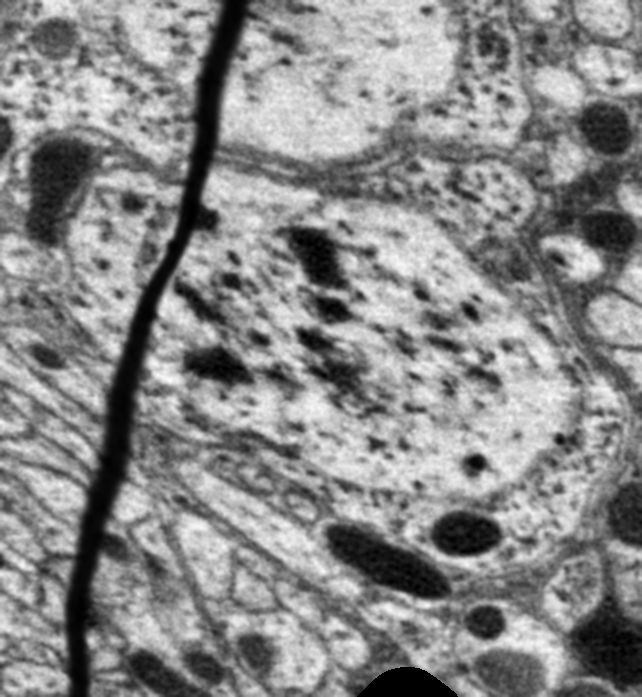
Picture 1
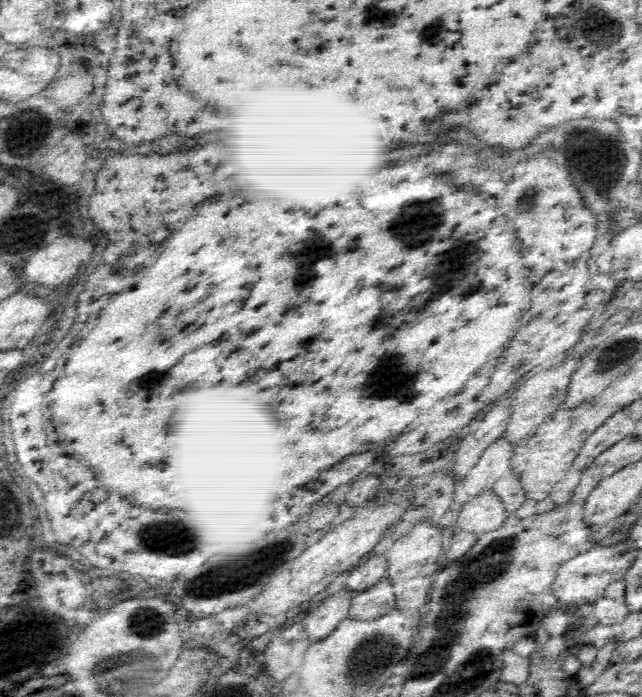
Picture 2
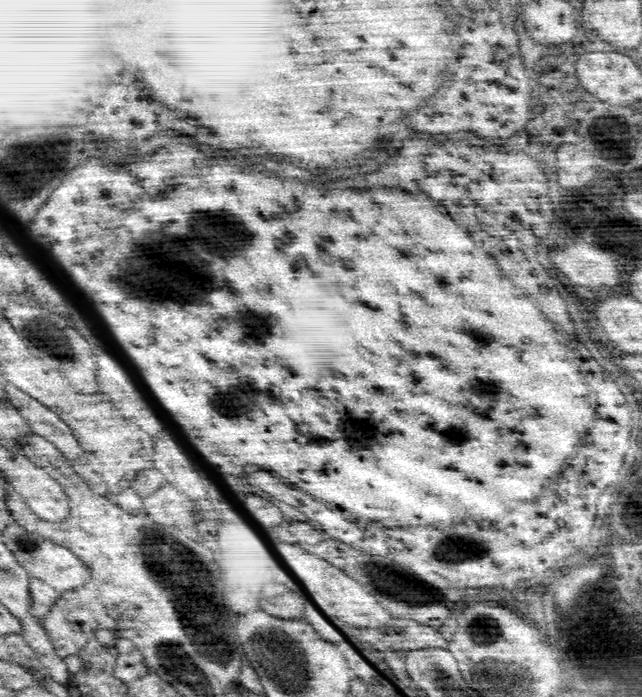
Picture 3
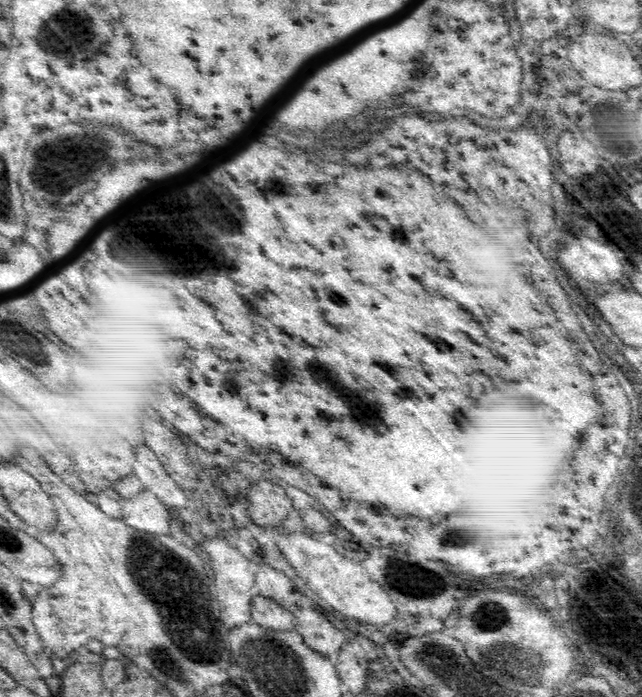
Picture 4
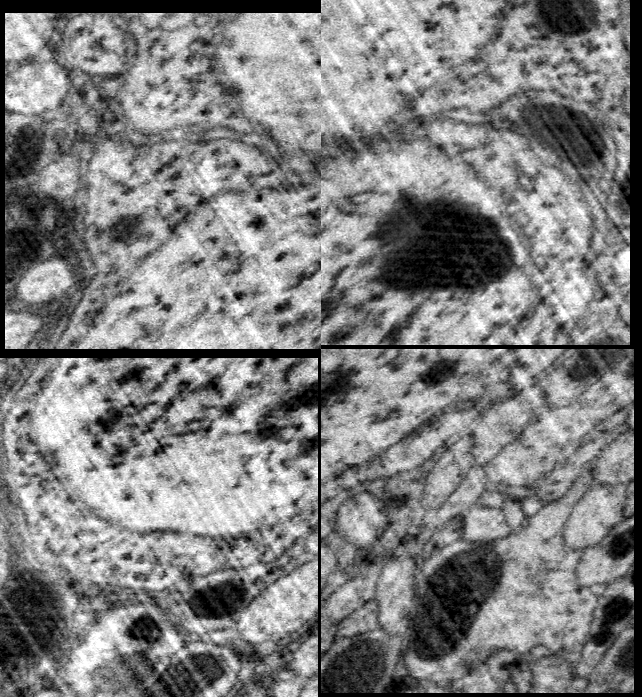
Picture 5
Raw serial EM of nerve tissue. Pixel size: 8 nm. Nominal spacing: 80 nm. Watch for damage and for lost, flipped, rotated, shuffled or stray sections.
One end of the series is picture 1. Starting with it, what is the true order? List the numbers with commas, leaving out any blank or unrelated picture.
1, 2, 3, 4, 5

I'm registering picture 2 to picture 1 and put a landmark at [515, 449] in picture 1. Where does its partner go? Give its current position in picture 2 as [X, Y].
[119, 450]

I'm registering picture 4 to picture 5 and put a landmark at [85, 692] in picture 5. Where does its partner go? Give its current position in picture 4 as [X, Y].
[551, 680]

